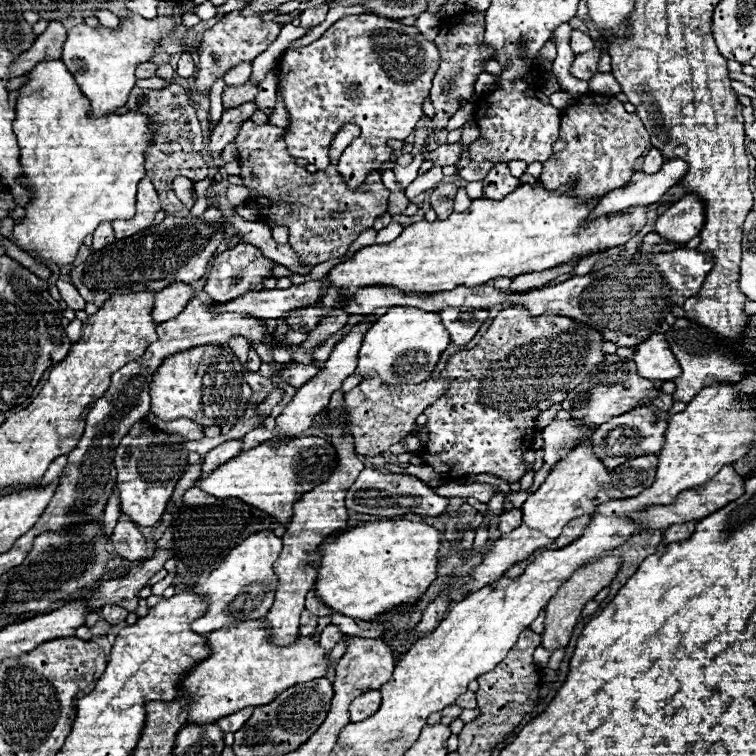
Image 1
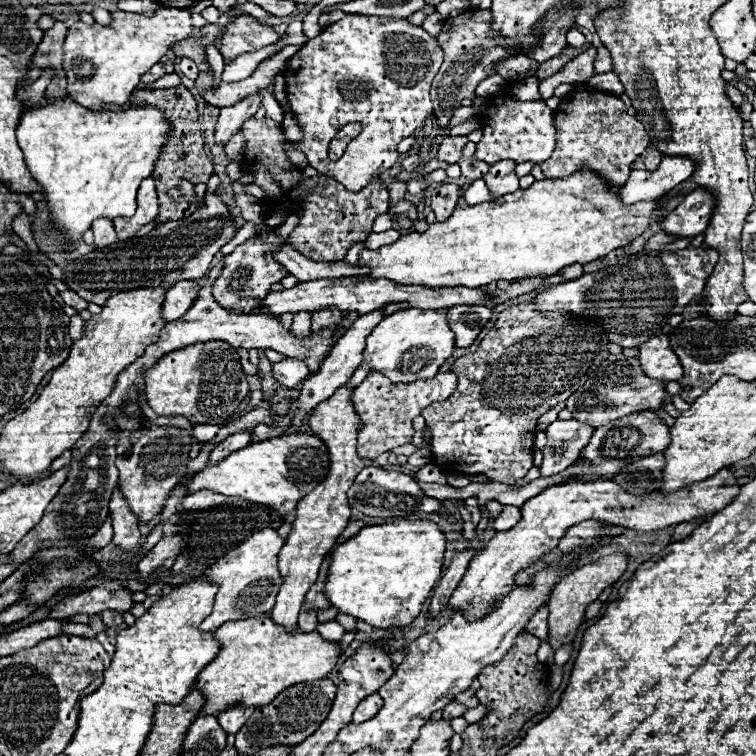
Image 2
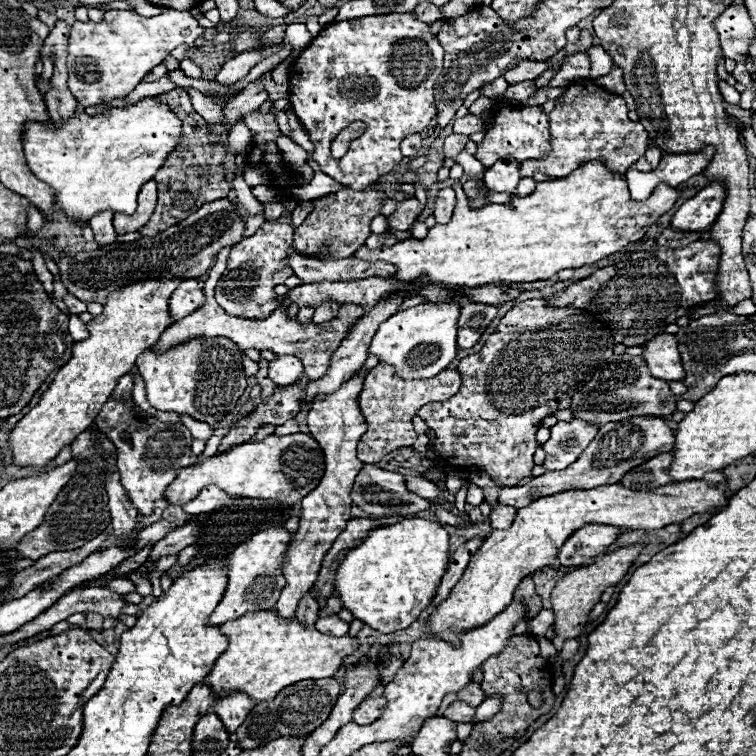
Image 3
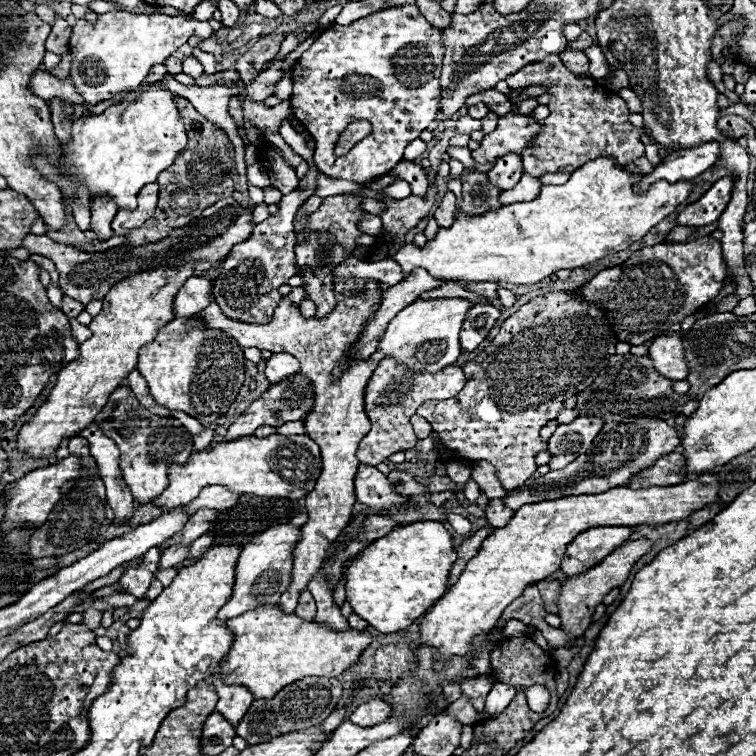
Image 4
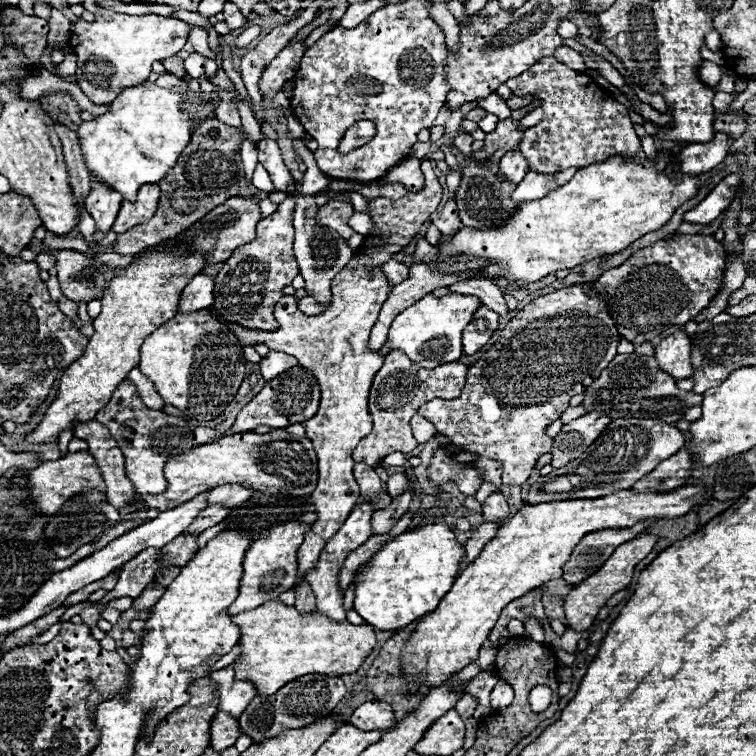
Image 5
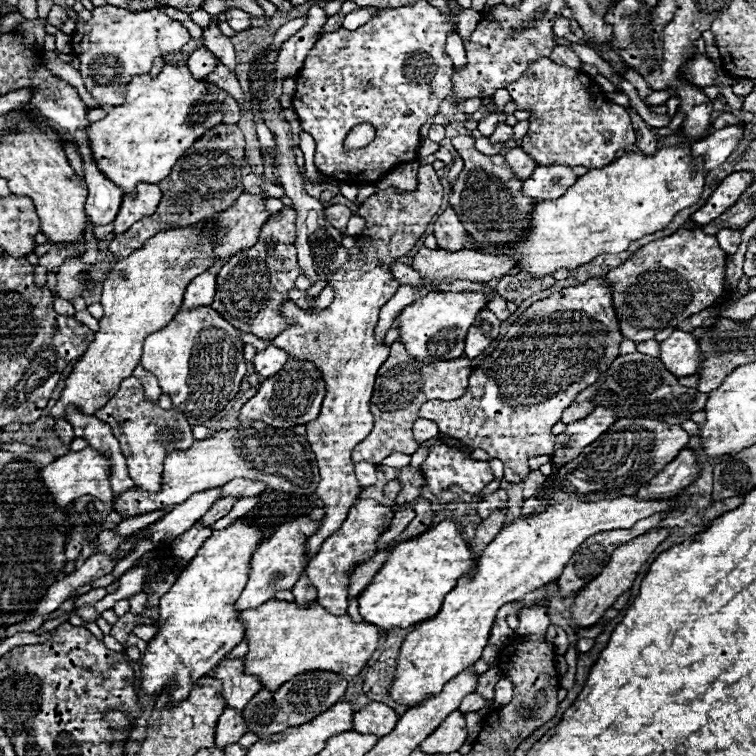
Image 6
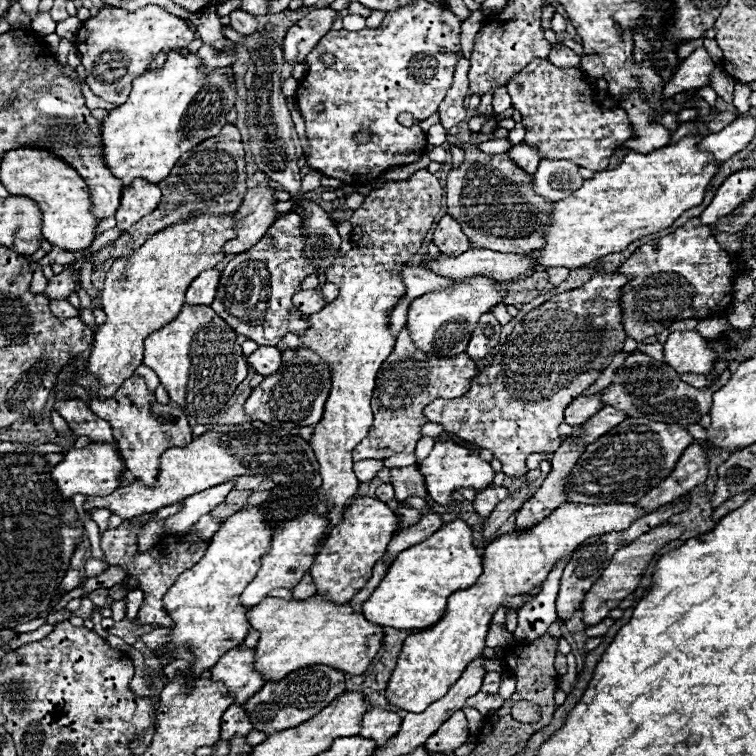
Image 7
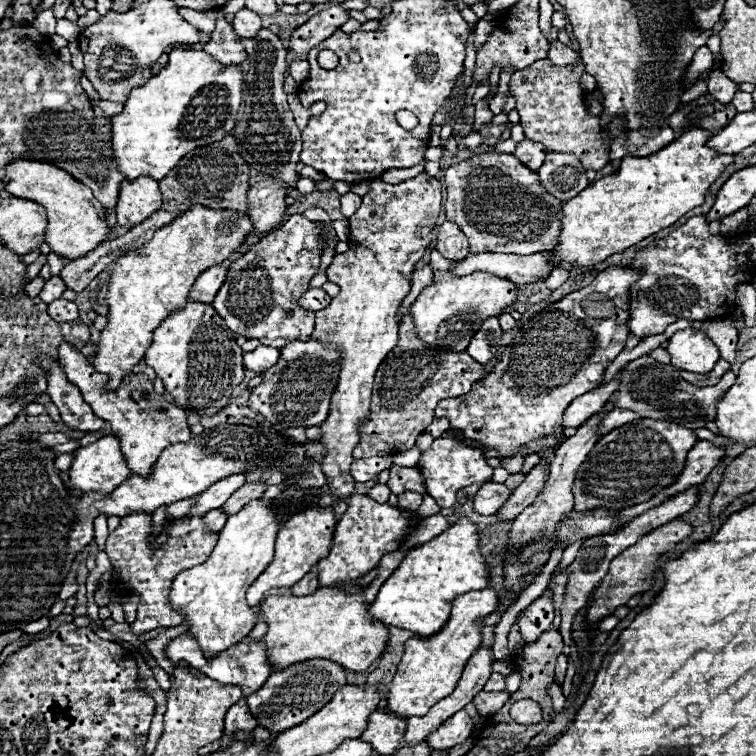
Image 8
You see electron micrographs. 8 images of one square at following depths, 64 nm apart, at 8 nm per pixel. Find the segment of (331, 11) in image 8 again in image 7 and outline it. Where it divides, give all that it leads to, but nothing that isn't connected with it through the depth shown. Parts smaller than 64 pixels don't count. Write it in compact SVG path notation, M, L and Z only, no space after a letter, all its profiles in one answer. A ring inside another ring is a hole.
M332 8L312 10L296 26L292 26L284 38L284 60L290 64L300 64L312 52L312 48L330 32L332 22L338 18L338 12Z

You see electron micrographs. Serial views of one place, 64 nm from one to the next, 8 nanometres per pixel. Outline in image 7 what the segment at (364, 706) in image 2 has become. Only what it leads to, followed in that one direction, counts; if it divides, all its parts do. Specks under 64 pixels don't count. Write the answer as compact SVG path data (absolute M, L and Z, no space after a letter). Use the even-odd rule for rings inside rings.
M372 708L362 718L360 736L374 740L376 746L382 746L382 744L386 744L386 740L390 740L390 736L398 734L400 726L402 726L400 714L388 712L388 710L382 710L382 708Z

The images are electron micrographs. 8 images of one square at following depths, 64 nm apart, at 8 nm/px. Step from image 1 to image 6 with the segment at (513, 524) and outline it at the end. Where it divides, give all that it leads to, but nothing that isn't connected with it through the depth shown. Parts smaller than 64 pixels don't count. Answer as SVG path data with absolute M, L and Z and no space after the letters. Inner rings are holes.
M498 488L496 492L482 496L482 498L478 500L478 508L476 508L476 510L478 510L478 514L480 514L482 518L488 518L494 510L500 510L500 508L506 504L506 500L508 500L506 490L504 490L504 488Z

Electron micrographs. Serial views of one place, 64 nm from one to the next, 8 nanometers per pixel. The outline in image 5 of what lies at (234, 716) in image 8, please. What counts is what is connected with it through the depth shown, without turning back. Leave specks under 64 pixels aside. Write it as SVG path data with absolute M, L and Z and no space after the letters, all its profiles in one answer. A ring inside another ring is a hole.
M218 712L210 728L210 748L222 752L224 748L234 746L238 736L240 736L238 722L228 712Z

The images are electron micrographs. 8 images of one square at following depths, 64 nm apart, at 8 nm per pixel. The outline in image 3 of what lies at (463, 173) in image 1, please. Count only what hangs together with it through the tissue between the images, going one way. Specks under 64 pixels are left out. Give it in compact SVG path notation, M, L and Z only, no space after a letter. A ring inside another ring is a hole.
M462 150L462 152L454 158L454 162L458 162L458 164L464 168L464 174L466 174L466 176L480 176L480 174L484 172L484 166L482 166L472 154L468 154L466 150Z

